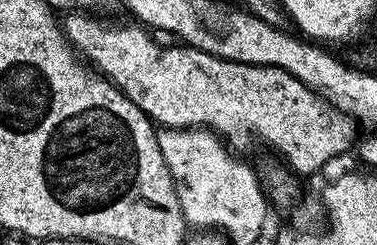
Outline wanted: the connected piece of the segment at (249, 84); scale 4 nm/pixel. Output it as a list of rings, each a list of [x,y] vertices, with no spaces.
[[[91,16],[68,18],[71,19],[65,22],[65,33],[72,47],[84,59],[92,58],[87,60],[93,63],[94,69],[103,77],[110,78],[120,92],[129,96],[129,100],[133,100],[133,104],[137,104],[137,108],[141,108],[141,112],[145,112],[152,123],[160,127],[172,130],[206,128],[221,136],[223,142],[235,152],[245,149],[251,137],[260,138],[284,158],[280,159],[288,170],[299,176],[317,173],[338,154],[346,150],[348,153],[356,141],[357,122],[354,118],[332,106],[318,90],[311,90],[301,80],[279,67],[227,62],[224,58],[206,54],[204,50],[186,44],[158,46],[154,37],[142,25],[131,20],[94,22]]]

